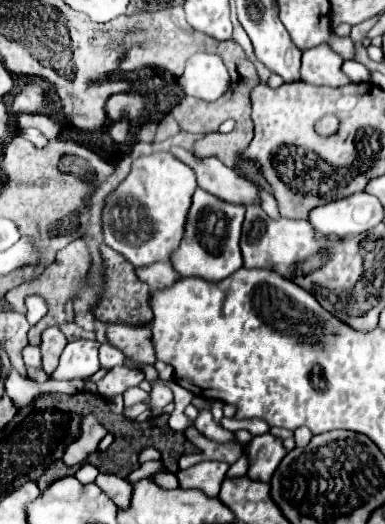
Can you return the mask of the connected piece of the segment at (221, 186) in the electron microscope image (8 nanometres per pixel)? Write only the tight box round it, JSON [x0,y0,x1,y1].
[170,146,260,204]

